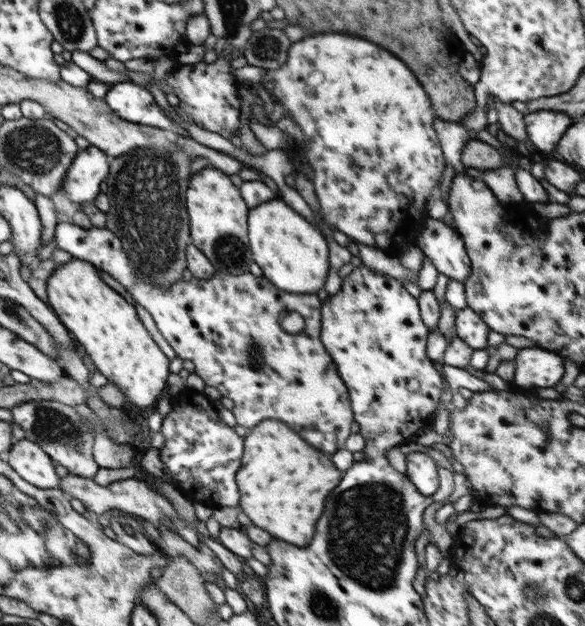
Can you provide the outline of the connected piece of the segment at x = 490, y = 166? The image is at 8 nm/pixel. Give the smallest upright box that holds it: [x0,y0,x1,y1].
[461,140,507,172]

